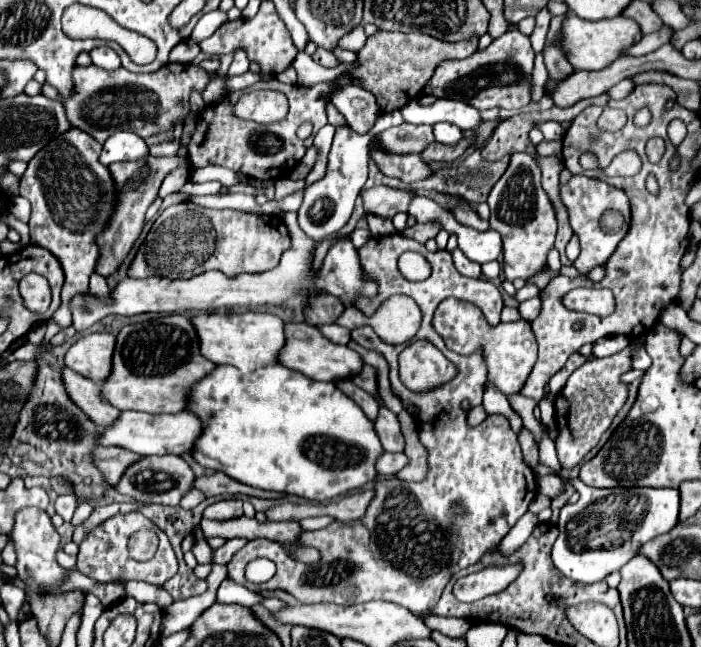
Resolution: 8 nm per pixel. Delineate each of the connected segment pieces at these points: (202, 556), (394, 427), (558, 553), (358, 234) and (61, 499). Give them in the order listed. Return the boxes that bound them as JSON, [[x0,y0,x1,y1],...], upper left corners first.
[[193,528,213,564],[373,406,405,452],[553,478,679,584],[349,228,371,248],[55,494,75,522]]

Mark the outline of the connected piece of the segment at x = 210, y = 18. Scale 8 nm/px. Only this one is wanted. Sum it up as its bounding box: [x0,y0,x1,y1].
[191,10,227,42]

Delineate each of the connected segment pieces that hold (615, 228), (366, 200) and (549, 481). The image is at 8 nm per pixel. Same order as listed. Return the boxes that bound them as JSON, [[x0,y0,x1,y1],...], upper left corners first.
[[561,176,631,272],[361,186,411,218],[537,476,565,498]]

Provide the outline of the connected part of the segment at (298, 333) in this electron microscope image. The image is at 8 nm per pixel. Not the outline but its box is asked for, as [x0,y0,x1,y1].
[279,322,363,382]

